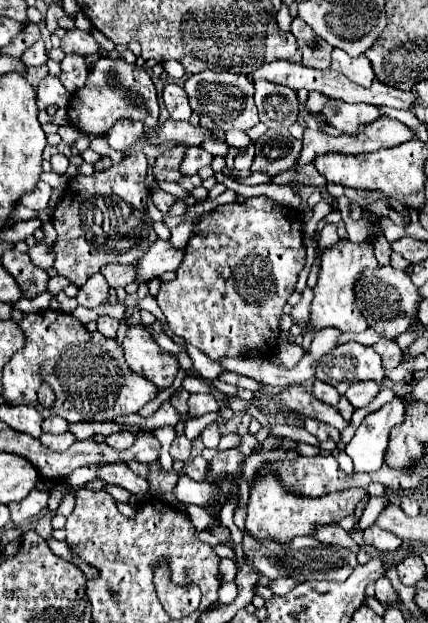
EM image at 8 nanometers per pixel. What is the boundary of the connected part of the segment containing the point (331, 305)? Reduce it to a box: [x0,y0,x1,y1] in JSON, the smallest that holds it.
[307,239,377,333]

